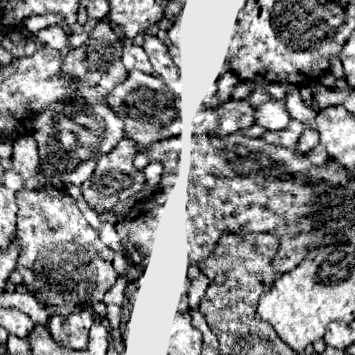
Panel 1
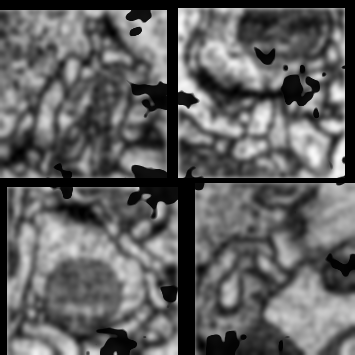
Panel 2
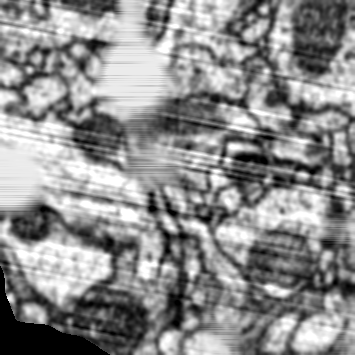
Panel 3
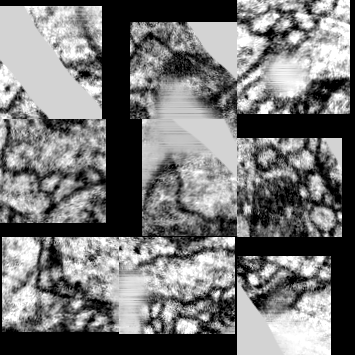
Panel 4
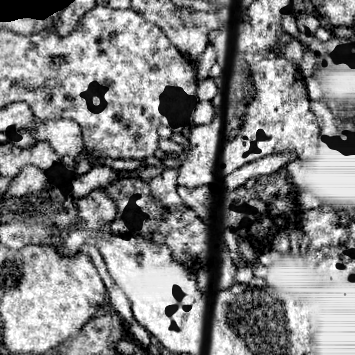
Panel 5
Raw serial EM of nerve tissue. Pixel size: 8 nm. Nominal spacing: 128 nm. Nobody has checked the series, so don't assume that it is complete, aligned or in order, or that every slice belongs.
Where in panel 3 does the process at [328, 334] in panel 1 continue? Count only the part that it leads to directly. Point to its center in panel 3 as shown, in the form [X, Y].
[33, 316]

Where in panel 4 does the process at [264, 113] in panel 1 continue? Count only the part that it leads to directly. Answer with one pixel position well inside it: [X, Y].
[72, 184]

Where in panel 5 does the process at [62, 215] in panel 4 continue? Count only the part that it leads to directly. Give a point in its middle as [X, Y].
[31, 179]

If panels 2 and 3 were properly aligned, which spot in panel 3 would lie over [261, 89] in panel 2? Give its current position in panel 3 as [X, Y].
[99, 44]

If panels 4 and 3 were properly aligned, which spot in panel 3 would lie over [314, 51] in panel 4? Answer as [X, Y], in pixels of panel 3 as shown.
[181, 252]

